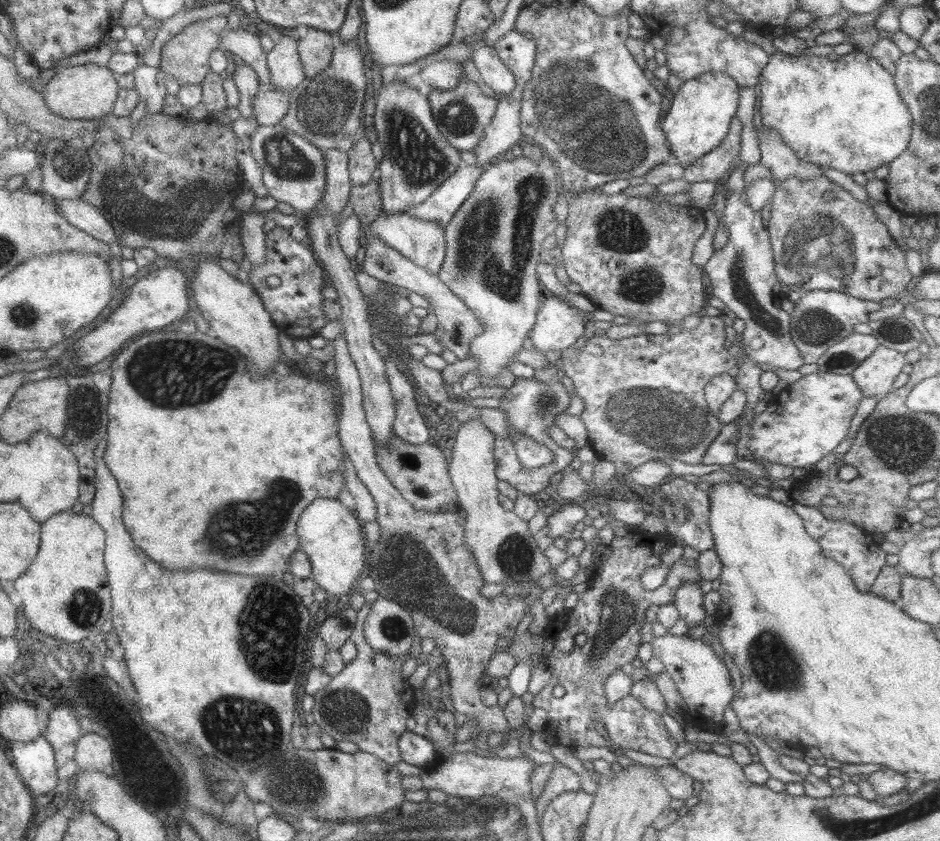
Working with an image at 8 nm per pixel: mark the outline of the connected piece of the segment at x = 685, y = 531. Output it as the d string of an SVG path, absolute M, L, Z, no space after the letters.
M671 477L664 484L646 493L646 508L649 514L656 515L673 536L673 544L690 546L700 553L714 548L713 536L709 527L710 496L694 483L681 477Z

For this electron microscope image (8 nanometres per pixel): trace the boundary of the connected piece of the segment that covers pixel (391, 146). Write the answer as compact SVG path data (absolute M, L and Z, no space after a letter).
M389 78L388 84L382 83L378 88L375 100L374 128L384 153L382 162L378 163L376 176L380 186L380 198L382 198L381 210L388 214L404 213L422 204L458 168L462 161L460 151L454 148L439 131L427 96L420 95L412 86L412 81L401 83Z

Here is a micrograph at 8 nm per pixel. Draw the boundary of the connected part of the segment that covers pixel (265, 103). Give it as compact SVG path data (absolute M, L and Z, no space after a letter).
M268 88L262 89L254 96L253 106L253 116L260 126L277 125L288 113L289 94Z

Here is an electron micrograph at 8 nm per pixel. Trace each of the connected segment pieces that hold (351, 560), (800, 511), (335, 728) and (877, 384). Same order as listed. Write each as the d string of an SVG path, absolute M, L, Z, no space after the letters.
M318 498L306 506L296 530L300 541L299 551L306 553L310 559L314 583L326 590L329 598L340 598L354 592L364 575L369 546L360 520L341 504L341 500Z
M795 503L793 510L802 518L805 531L821 546L822 554L840 563L852 578L858 591L869 593L881 568L886 565L886 553L882 551L873 534L850 522L828 519L821 508Z
M365 602L358 610L357 621L349 638L356 645L357 655L331 677L326 687L313 694L314 708L311 714L314 722L337 742L354 742L360 751L373 754L386 764L396 765L401 760L398 739L407 731L406 720L415 709L419 693L402 674L403 664L411 657L409 653L390 656L368 646L363 624L370 606L370 603Z
M878 345L851 375L860 387L862 396L874 396L880 399L893 390L894 380L906 364L904 354Z

